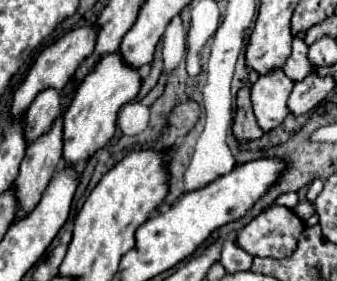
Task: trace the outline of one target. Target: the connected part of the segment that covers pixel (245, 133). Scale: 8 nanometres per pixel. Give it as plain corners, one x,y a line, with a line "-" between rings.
240,88
238,90
238,110
234,116
234,136
244,142
244,140
256,140
264,132
256,122
252,102
250,102
250,88

